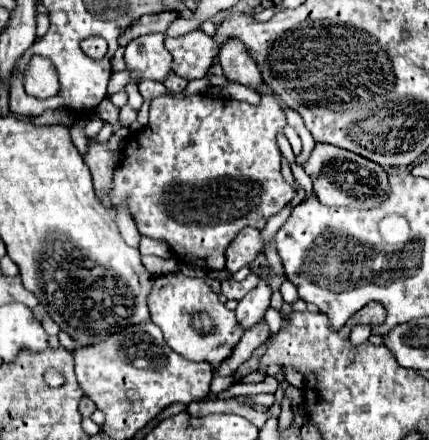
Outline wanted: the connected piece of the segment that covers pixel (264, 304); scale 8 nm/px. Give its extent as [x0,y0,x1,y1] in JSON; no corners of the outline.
[234,273,272,331]

